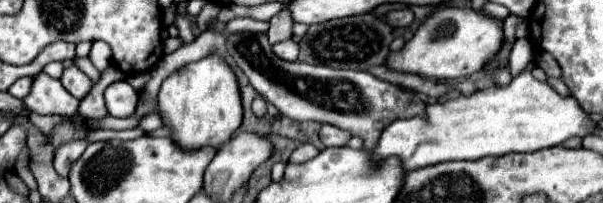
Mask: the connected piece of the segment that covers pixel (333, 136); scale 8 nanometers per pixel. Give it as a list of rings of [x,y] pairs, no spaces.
[[[322,125],[320,129],[320,139],[326,147],[344,147],[350,141],[350,133],[346,129],[334,127],[334,125]]]

